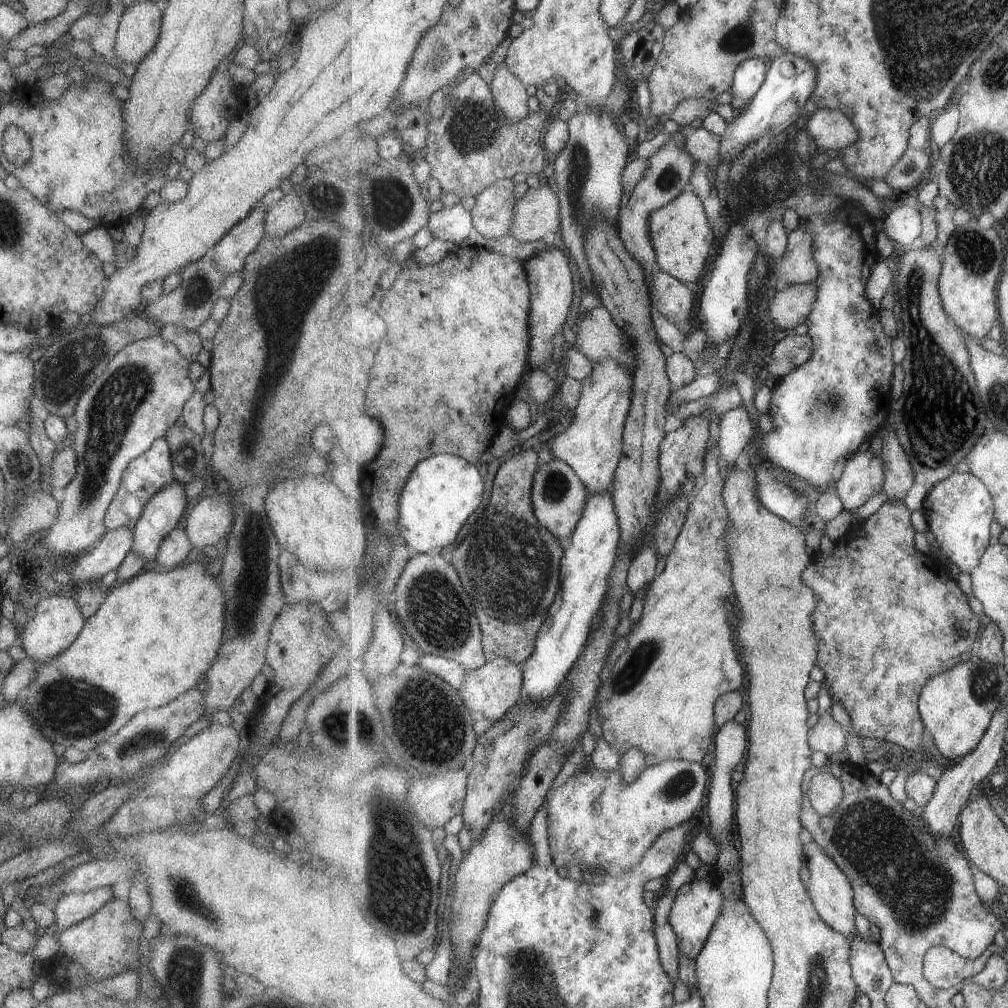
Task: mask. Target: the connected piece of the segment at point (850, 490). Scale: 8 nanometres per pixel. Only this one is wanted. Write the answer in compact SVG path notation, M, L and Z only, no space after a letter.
M871 450L856 452L850 456L841 476L837 481L836 491L839 492L846 510L857 510L870 498L884 490L886 484L886 460L881 454L873 454Z

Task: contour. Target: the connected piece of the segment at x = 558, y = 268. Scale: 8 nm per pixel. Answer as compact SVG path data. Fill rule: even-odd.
M549 246L543 252L528 258L524 264L531 289L530 333L532 336L530 346L529 370L542 369L545 362L550 359L553 346L553 336L564 326L569 318L569 310L573 304L573 272L569 266L569 256L555 246Z

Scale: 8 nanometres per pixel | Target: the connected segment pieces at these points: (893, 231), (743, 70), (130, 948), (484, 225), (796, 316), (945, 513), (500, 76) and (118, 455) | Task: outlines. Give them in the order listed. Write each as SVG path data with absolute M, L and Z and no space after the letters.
M908 205L898 206L884 217L883 230L894 244L914 247L923 232L923 215Z
M759 57L745 59L738 66L734 76L731 93L731 105L737 112L743 112L746 106L758 95L766 83L769 61Z
M109 896L91 916L57 931L59 954L77 961L97 981L125 971L136 971L143 960L137 950L142 924L130 911L128 903Z
M501 179L475 198L472 215L476 233L490 239L509 234L510 226L515 224L515 188L512 179Z
M817 280L805 284L779 286L775 296L769 300L767 312L779 330L794 330L799 324L808 322L817 300Z
M954 473L938 482L923 499L924 512L928 516L930 530L941 552L956 564L961 572L971 572L979 566L983 554L993 544L992 524L996 506L985 481L975 474Z
M506 61L498 66L490 88L495 104L512 123L520 121L530 113L527 106L527 85L511 72Z
M160 335L124 346L85 389L73 411L77 422L71 447L76 454L74 477L64 486L64 499L55 522L41 532L41 545L56 557L77 556L105 532L103 515L127 465L161 438L182 415L182 406L195 390L188 377L188 360Z

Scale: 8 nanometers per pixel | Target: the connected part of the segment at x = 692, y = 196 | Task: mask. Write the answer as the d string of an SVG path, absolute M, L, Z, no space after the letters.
M693 191L681 193L675 200L653 212L650 218L650 232L658 254L659 266L683 282L697 282L703 268L707 266L713 248L715 234L711 226L701 198Z

